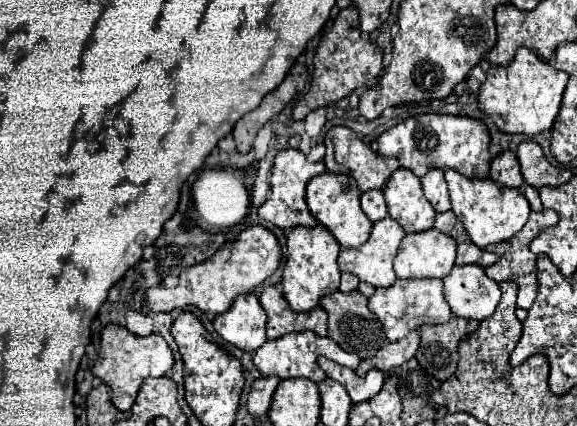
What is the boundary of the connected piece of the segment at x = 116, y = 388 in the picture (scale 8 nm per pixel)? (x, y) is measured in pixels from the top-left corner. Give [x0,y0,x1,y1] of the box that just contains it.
[93,324,173,410]

